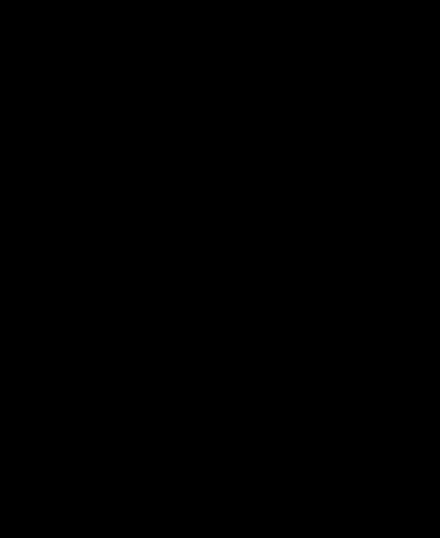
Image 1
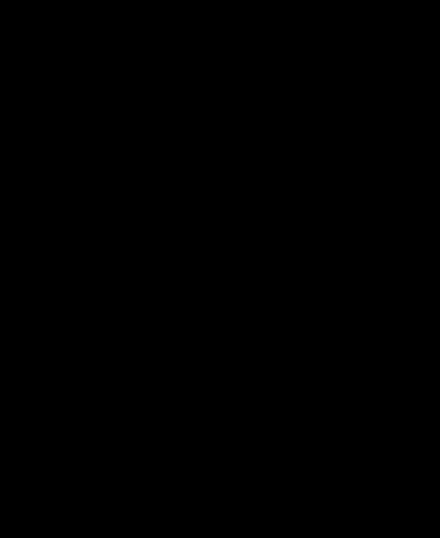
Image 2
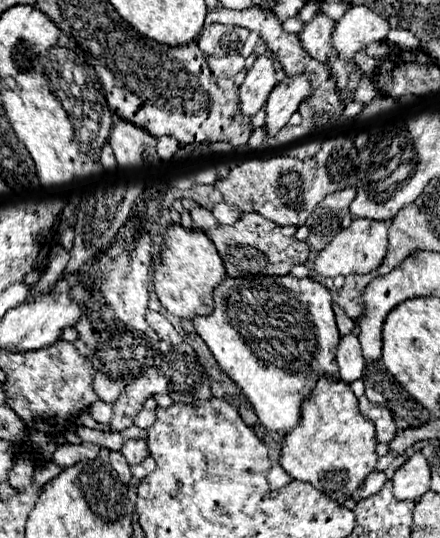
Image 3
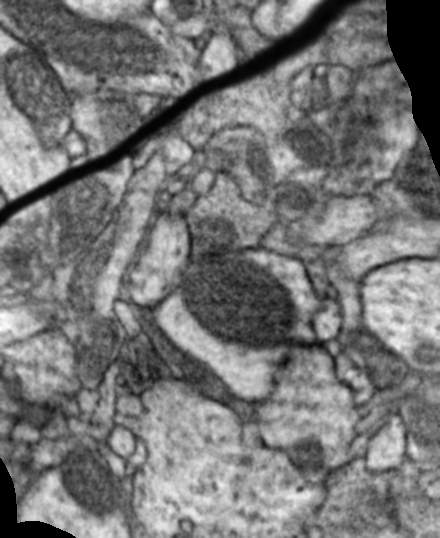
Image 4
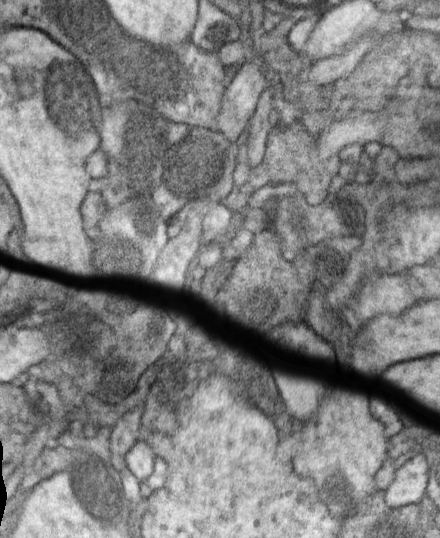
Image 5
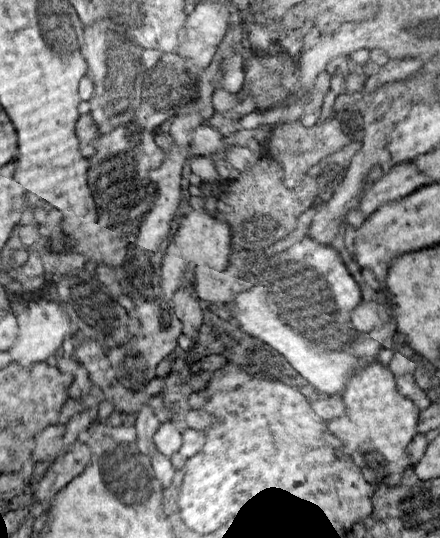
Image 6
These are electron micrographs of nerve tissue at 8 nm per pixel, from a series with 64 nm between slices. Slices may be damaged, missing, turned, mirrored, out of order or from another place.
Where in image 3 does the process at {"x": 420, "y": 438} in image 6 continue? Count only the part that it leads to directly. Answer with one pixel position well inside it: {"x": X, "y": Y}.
{"x": 372, "y": 485}

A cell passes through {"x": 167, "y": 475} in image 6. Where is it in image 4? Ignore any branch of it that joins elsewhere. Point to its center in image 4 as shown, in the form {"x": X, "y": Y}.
{"x": 118, "y": 466}

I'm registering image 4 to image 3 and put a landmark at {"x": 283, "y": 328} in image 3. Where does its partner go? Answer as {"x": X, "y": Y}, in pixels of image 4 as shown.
{"x": 247, "y": 302}

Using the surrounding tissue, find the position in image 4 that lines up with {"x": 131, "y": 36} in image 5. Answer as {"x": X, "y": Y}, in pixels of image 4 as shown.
{"x": 85, "y": 23}

